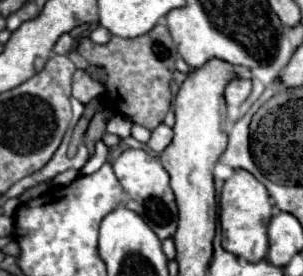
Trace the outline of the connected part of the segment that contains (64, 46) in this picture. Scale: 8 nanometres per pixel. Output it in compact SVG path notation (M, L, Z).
M63 34L59 40L57 40L57 44L53 46L53 52L55 54L69 54L73 50L73 38L69 36L69 34Z

